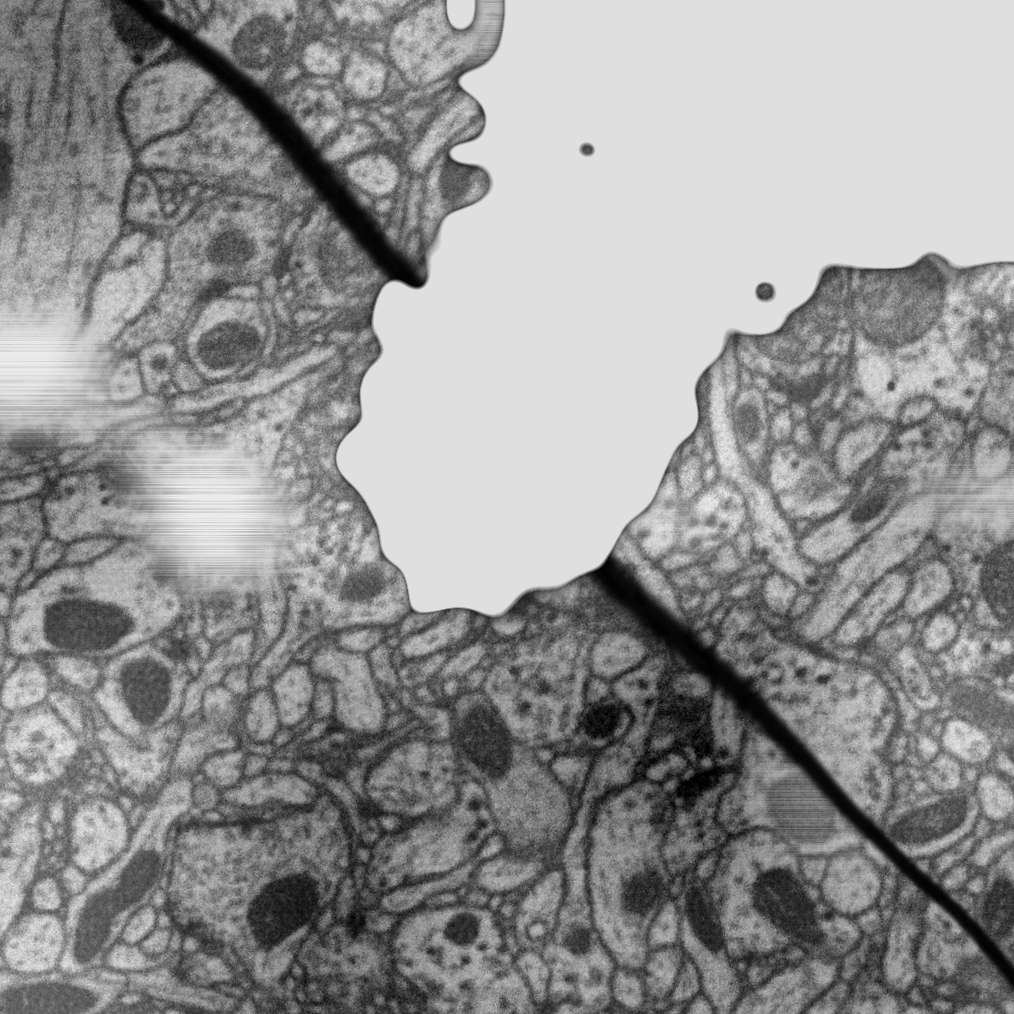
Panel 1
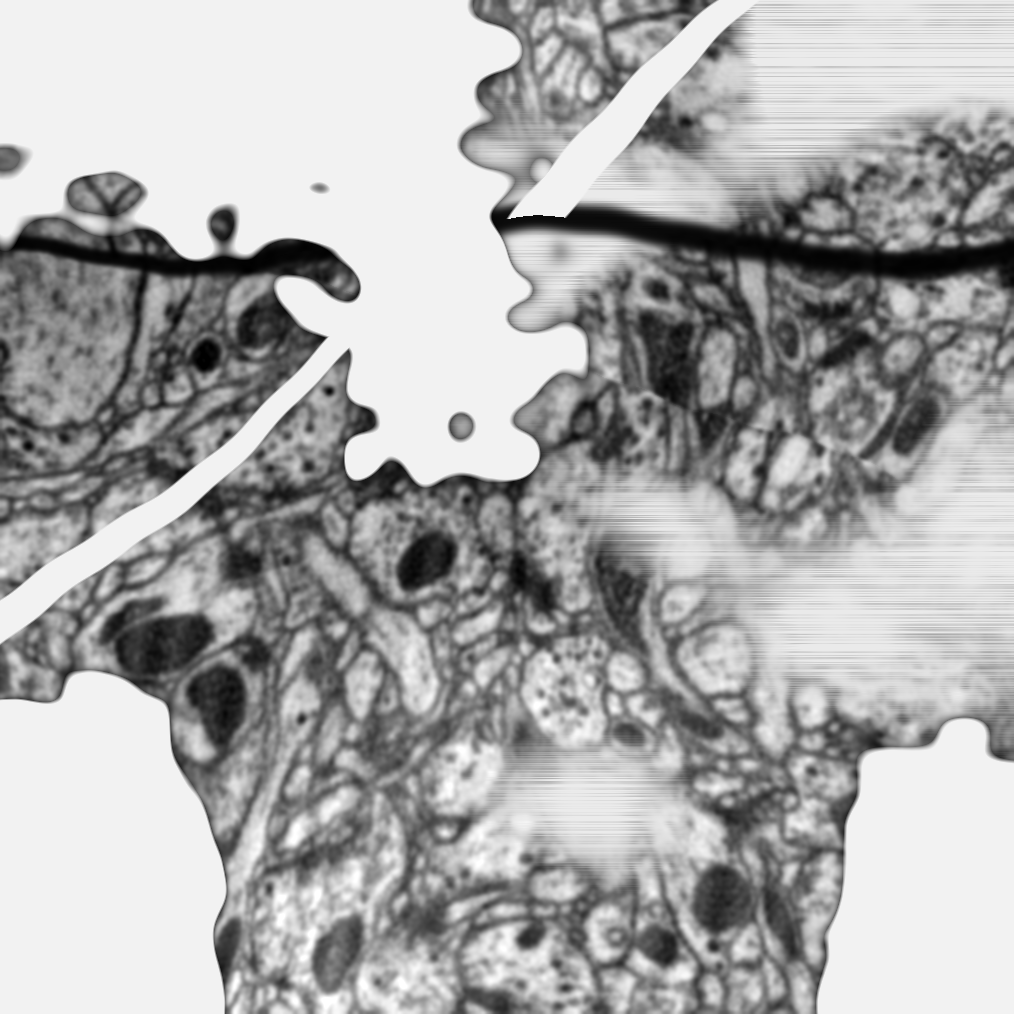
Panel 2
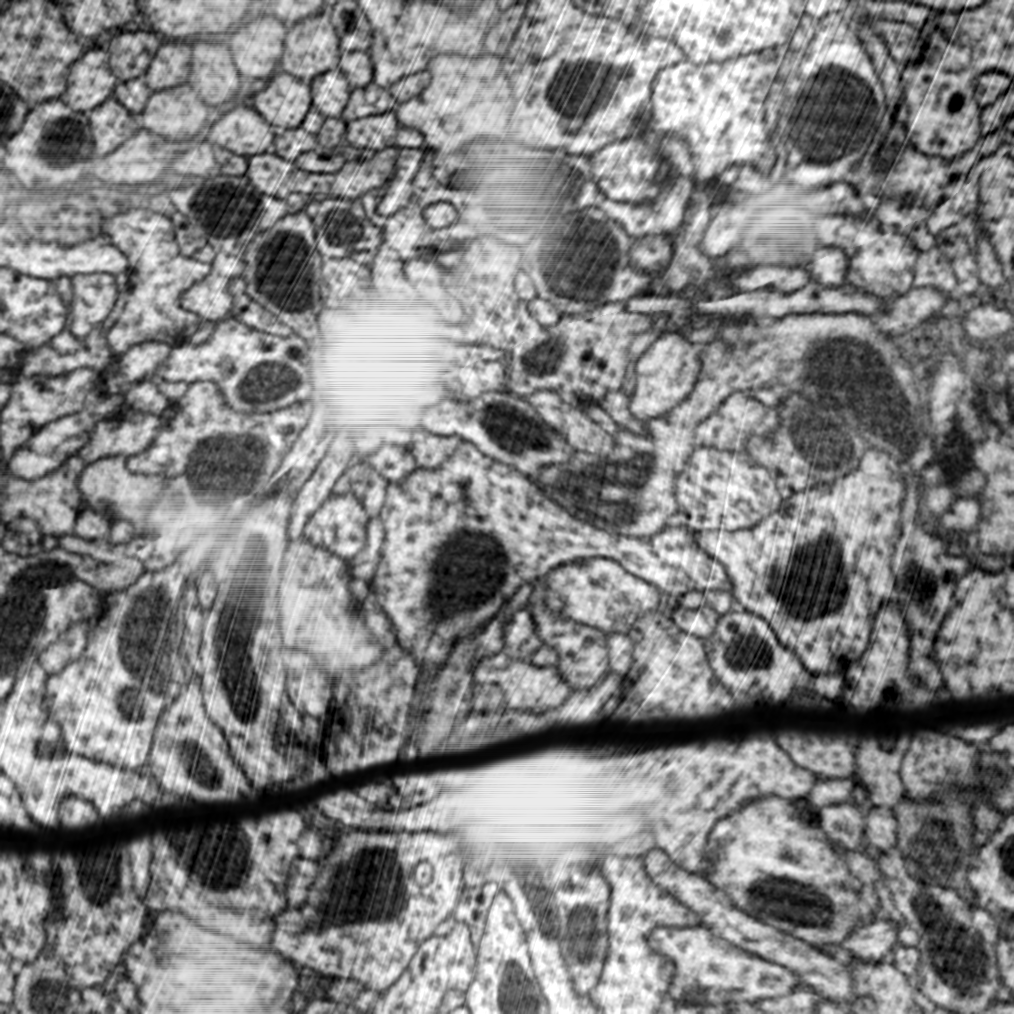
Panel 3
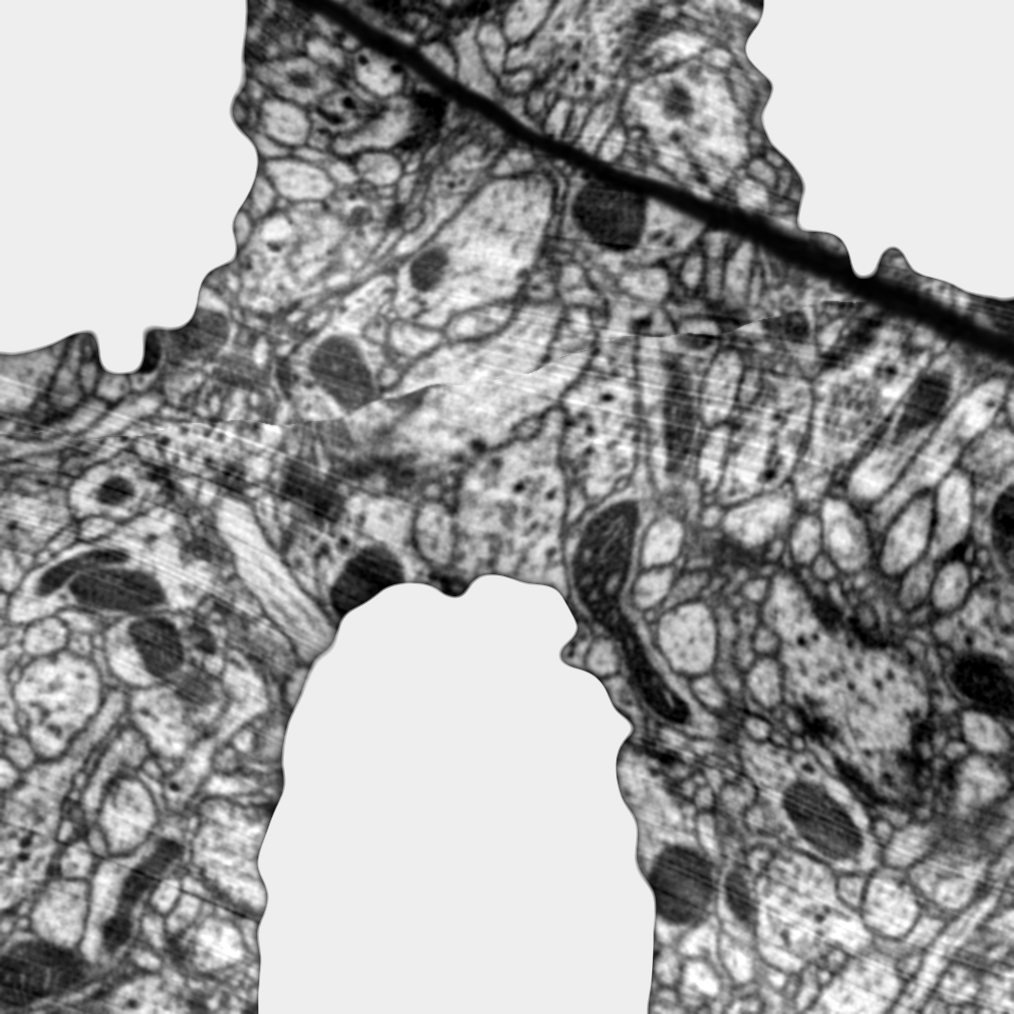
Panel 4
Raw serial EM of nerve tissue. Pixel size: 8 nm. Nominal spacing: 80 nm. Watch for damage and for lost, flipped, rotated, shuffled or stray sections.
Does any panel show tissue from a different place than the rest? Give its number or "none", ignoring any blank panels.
3

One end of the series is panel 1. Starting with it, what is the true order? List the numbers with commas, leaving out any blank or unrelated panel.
1, 2, 4

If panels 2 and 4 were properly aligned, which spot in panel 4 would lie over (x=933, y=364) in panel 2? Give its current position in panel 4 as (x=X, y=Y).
(x=946, y=354)

